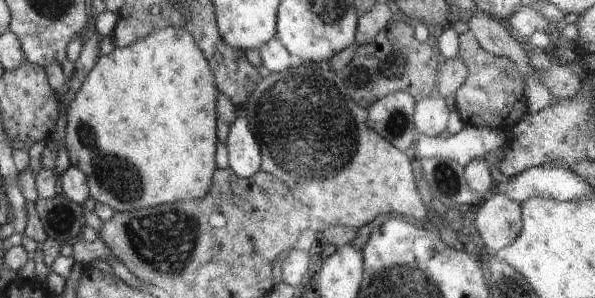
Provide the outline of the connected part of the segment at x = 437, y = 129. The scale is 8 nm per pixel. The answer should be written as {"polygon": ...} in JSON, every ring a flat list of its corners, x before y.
{"polygon":[[425,96,415,102,413,124,421,136,444,135,449,128,450,111,446,101,439,97]]}

